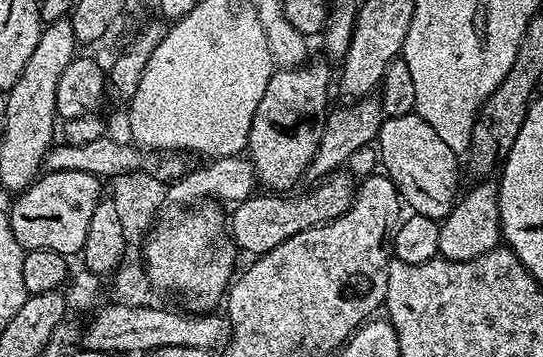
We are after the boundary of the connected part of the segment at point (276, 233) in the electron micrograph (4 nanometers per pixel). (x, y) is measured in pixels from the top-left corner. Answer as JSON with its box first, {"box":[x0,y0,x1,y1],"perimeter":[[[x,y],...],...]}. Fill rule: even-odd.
{"box":[230,168,356,256],"perimeter":[[[341,168],[319,179],[305,194],[281,196],[276,192],[256,192],[245,202],[235,203],[230,210],[230,233],[239,249],[248,256],[259,256],[278,248],[282,240],[298,236],[311,226],[321,226],[342,216],[352,206],[356,180],[351,171]],[[264,193],[264,194],[260,194]],[[292,197],[293,198],[288,198]]]}

